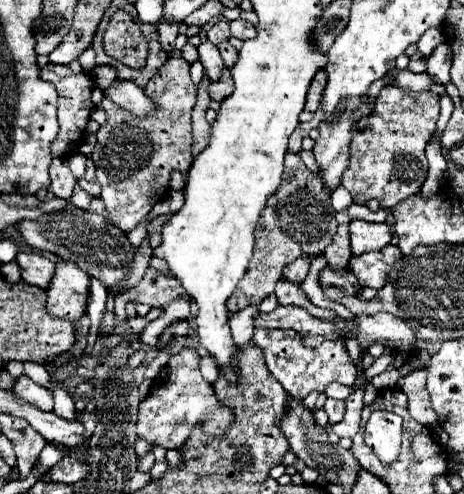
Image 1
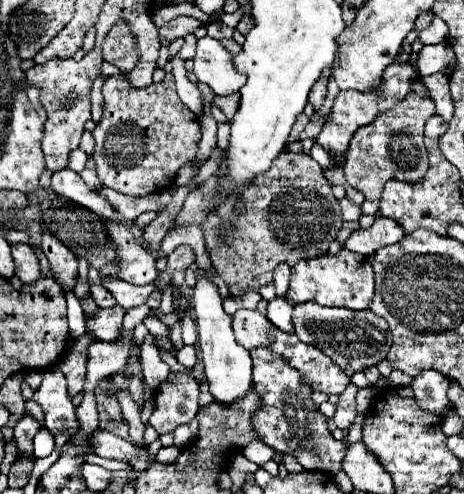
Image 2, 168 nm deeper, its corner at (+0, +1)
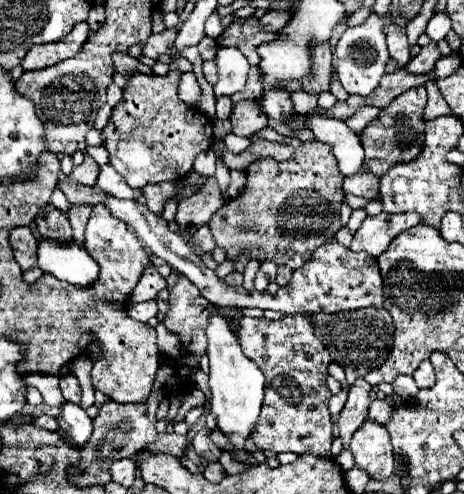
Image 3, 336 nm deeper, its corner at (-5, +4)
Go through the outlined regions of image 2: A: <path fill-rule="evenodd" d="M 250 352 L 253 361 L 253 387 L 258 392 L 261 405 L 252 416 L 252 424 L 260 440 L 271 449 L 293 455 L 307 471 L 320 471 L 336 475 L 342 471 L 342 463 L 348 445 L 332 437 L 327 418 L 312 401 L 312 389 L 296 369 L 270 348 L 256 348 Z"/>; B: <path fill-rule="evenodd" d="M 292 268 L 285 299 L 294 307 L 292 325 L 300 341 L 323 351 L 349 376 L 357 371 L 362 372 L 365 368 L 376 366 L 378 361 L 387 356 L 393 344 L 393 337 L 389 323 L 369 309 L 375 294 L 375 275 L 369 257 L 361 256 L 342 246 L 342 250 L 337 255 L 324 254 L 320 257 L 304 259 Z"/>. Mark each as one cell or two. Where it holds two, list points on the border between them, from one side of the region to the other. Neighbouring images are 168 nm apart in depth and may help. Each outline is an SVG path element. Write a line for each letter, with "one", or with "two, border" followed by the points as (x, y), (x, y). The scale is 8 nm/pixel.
A: one
B: two, border (293, 306), (297, 303), (312, 301), (332, 307), (368, 309)

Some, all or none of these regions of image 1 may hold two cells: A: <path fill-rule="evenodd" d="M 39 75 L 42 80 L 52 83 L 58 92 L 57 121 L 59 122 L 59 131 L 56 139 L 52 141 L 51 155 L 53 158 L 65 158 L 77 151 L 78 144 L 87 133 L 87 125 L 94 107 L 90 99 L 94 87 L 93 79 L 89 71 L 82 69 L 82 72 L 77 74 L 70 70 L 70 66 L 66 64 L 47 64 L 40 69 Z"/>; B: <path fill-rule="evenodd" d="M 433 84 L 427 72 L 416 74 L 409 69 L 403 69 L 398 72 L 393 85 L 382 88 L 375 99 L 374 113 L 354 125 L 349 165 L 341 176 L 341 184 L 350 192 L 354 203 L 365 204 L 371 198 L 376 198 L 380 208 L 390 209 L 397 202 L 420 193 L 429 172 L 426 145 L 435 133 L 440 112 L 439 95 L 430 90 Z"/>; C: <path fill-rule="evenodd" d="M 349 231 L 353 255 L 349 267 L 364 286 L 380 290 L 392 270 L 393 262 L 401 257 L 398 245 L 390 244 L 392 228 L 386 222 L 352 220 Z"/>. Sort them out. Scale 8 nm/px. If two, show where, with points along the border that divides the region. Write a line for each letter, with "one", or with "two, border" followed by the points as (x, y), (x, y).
A: one
B: two, border (392, 85), (409, 91), (429, 90)
C: two, border (389, 244), (380, 249), (366, 251), (360, 255), (353, 256)

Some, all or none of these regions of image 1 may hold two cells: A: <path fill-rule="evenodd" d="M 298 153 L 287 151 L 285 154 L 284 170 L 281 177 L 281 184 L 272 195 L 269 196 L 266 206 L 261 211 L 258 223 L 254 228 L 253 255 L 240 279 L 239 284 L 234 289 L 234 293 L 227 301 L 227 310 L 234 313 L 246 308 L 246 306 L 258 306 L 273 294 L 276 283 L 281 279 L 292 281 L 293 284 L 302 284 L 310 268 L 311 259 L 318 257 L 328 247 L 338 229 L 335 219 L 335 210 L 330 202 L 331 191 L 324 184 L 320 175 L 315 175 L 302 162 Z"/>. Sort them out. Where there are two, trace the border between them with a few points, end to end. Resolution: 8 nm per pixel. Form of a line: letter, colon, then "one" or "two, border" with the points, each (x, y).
A: two, border (310, 259), (298, 257), (288, 263), (282, 269), (281, 278)

